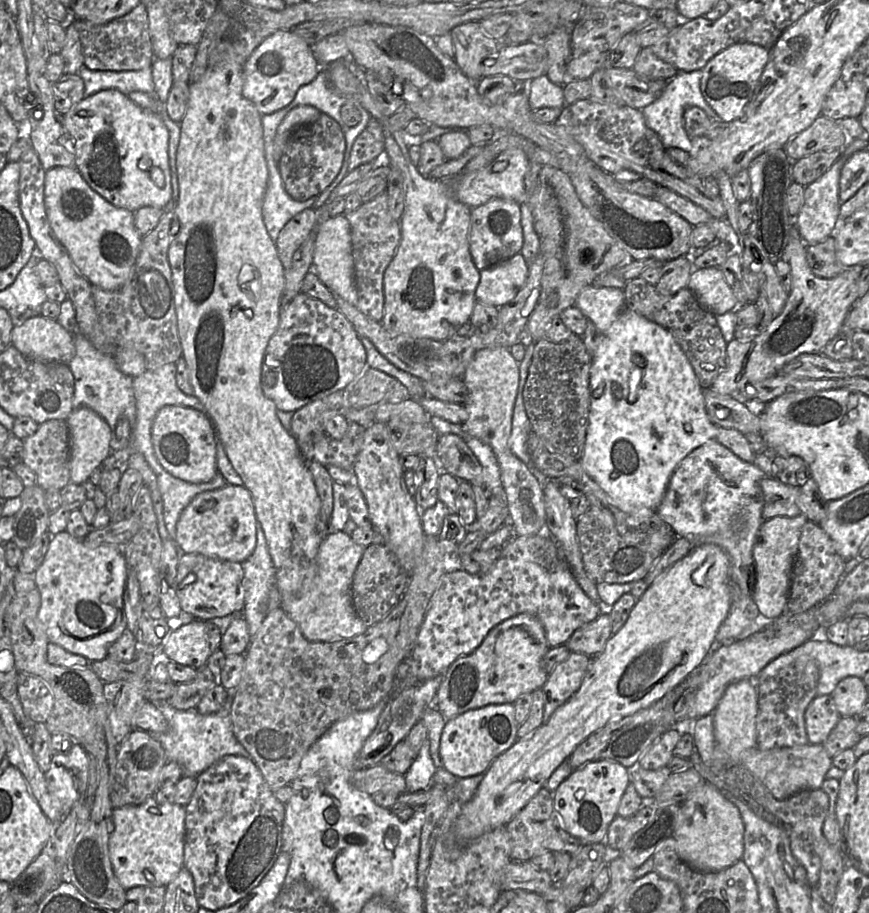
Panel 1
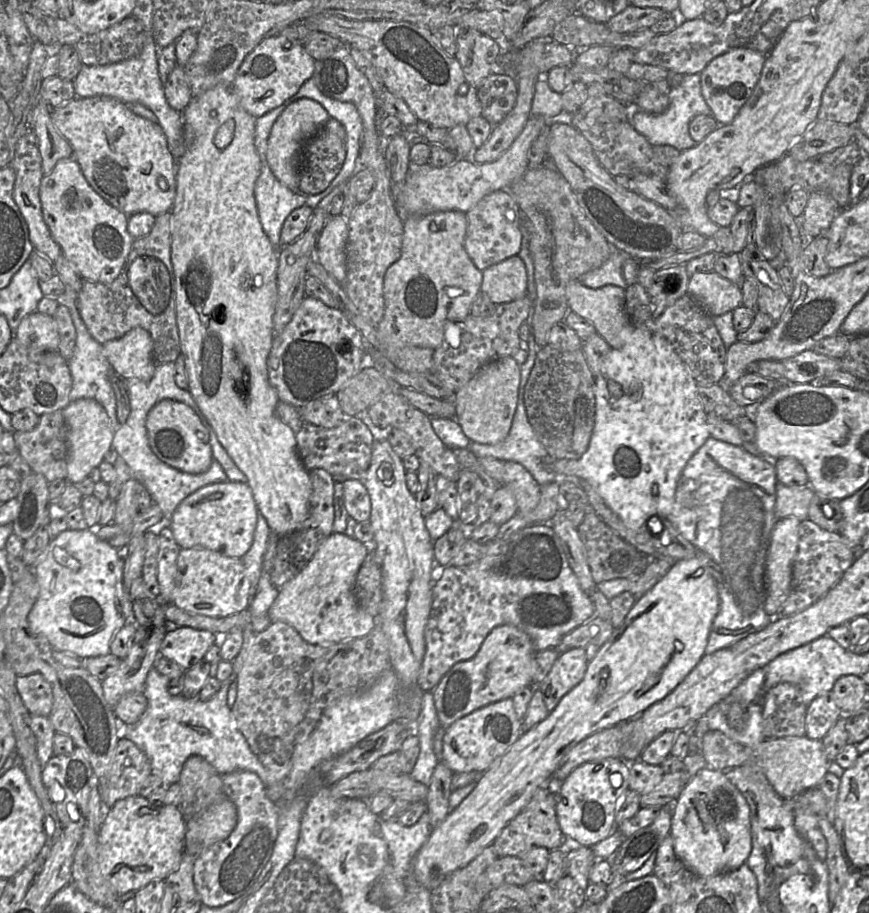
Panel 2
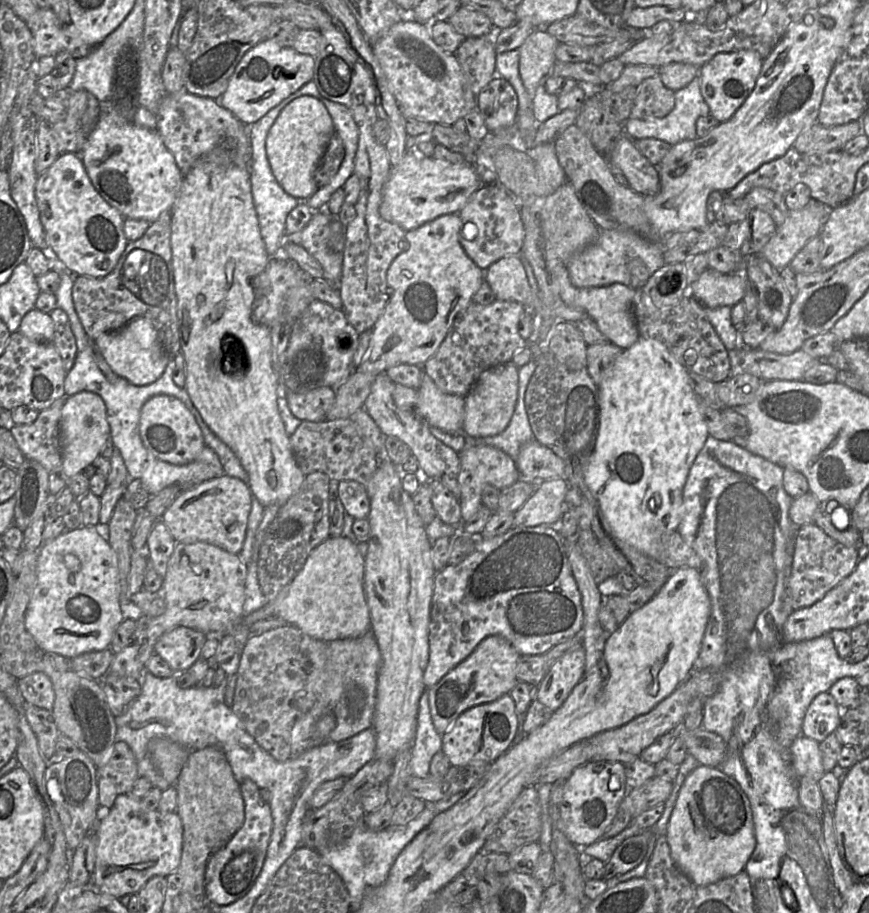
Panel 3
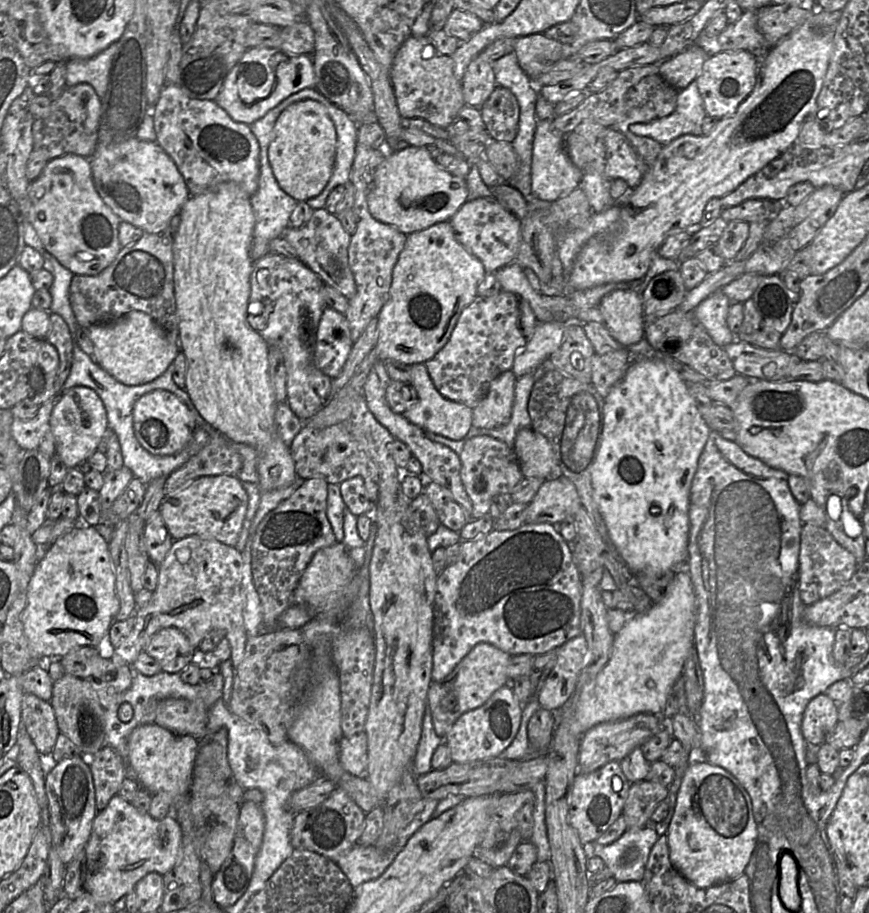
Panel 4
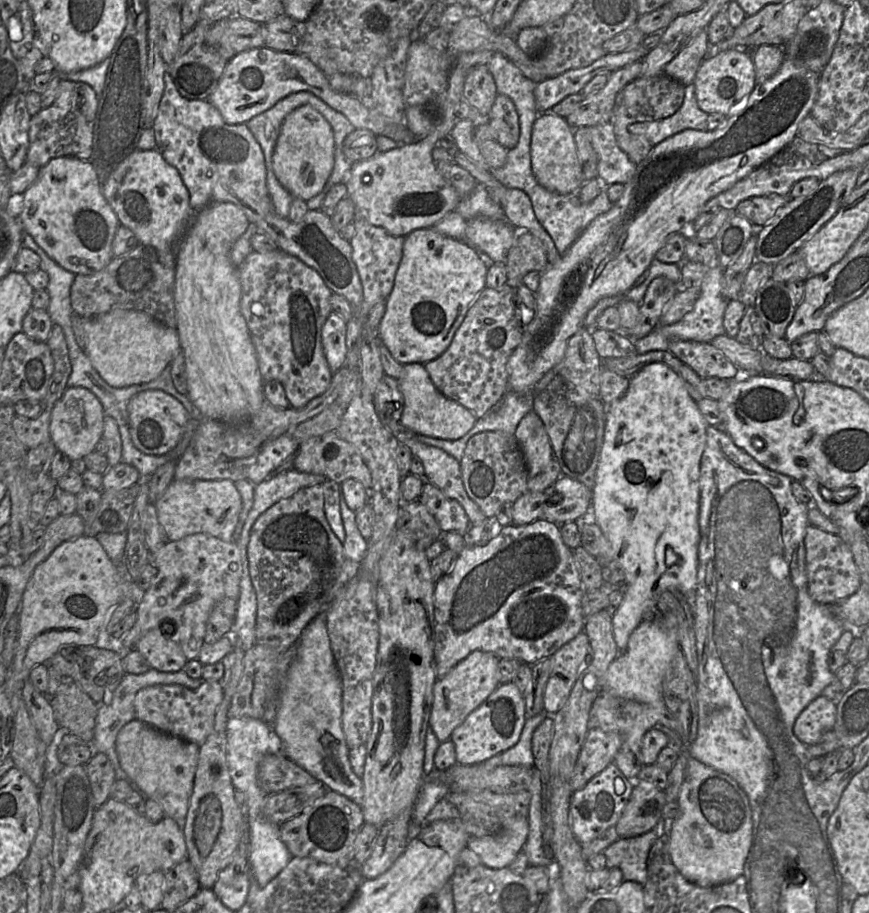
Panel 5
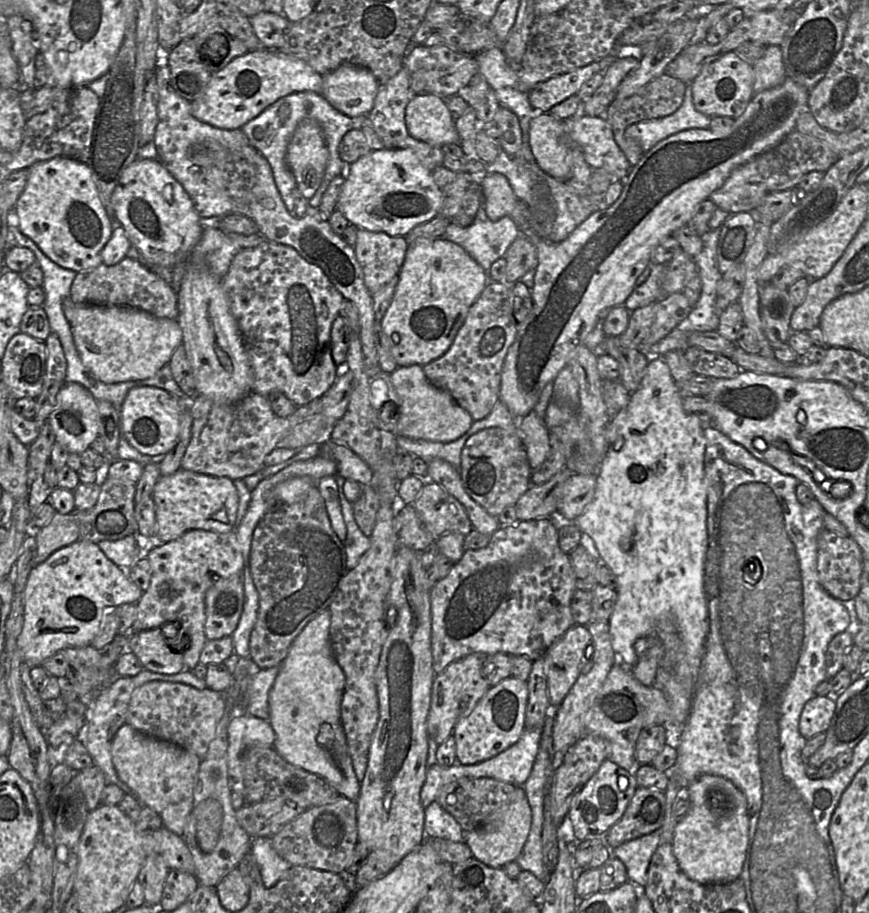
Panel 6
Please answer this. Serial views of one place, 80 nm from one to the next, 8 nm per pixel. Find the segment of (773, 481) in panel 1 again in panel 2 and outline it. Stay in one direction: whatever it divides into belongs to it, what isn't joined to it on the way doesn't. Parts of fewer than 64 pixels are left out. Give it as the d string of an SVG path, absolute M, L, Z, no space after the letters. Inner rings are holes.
M782 483L776 485L776 501L774 513L777 519L794 516L800 521L808 518L808 509L814 495L809 486L787 486Z

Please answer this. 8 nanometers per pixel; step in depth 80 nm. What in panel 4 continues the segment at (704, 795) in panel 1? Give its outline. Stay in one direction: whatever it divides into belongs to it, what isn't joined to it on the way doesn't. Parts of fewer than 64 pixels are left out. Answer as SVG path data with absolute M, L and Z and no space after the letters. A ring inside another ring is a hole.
M708 762L689 764L666 832L673 867L698 888L733 880L744 873L758 831L749 794L725 769Z

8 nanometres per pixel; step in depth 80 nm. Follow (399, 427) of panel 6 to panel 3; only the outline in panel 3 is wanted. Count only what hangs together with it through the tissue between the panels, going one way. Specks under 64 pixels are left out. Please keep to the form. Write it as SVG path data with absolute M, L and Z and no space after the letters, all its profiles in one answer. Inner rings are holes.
M423 371L418 391L418 401L414 412L429 426L449 433L461 433L465 419L465 399L463 396L441 391Z

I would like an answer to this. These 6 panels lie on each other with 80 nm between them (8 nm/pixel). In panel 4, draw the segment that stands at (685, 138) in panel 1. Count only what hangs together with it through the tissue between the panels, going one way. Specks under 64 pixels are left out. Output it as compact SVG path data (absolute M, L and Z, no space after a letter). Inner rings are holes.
M694 80L678 91L674 112L651 122L633 123L629 130L635 135L650 137L664 146L685 134L703 135L702 123L706 116L697 81Z

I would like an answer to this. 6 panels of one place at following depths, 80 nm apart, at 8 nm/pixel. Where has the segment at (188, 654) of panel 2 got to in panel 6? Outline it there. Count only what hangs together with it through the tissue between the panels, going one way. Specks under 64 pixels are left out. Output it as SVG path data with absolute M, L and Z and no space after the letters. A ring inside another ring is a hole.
M160 627L142 630L131 634L128 640L128 650L137 656L144 669L160 674L176 674L186 669L183 654L167 640L170 640L170 637L164 636Z

